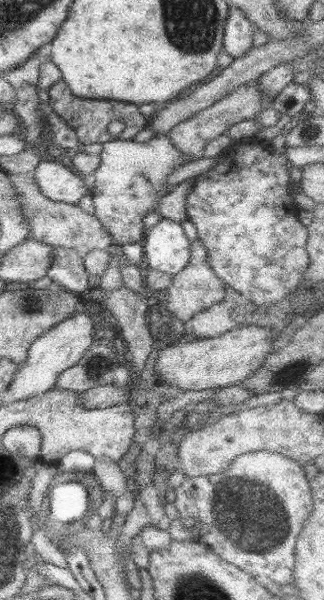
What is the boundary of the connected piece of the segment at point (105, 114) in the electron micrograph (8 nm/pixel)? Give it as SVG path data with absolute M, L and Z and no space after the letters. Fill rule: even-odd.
M59 79L52 84L47 89L47 94L49 94L48 104L53 109L53 112L55 112L57 116L60 116L65 124L75 130L75 134L82 144L91 144L94 142L104 143L115 139L131 140L136 134L139 134L139 132L145 128L145 124L147 124L148 117L141 113L138 105L135 103L126 103L118 100L79 98L71 92L69 86L67 86L67 82L63 79ZM113 120L119 120L119 122L125 124L125 129L119 135L111 135L107 131L107 126L109 126Z

